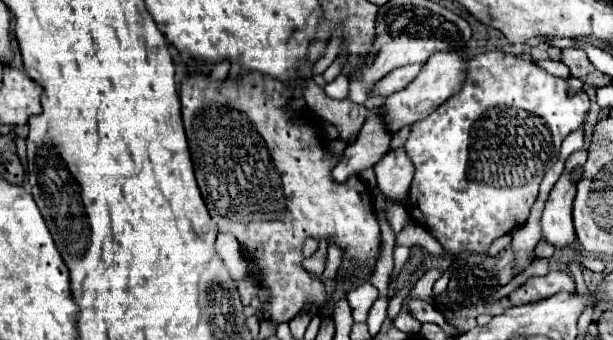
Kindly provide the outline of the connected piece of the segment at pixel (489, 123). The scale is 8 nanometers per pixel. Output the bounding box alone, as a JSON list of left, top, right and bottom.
[405,51,589,253]

